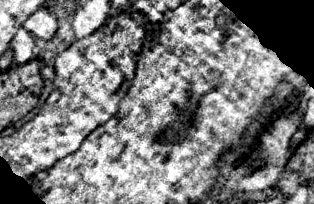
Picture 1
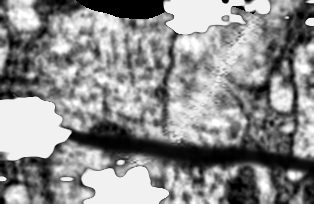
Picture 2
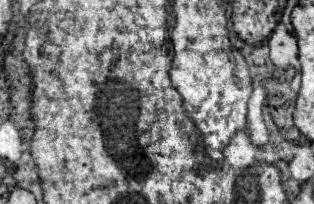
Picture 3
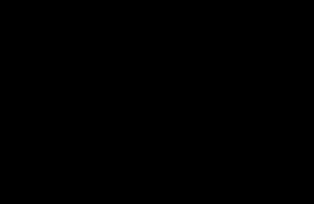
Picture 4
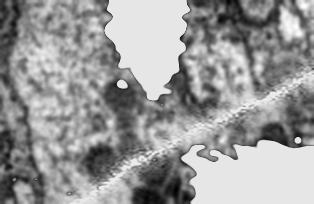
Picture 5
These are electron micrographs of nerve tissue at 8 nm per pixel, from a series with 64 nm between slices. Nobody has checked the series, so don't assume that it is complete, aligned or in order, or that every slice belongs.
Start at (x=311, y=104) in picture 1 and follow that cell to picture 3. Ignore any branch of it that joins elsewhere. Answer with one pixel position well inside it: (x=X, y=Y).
(x=23, y=203)

